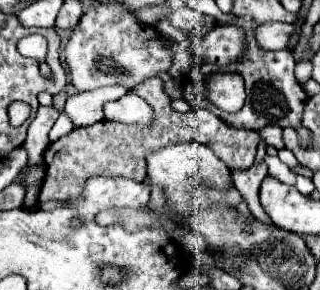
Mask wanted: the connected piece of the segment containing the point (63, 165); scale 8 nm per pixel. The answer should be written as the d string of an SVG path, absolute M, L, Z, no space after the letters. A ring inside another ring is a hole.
M152 77L134 87L136 95L142 97L154 111L152 125L126 125L116 121L98 121L90 127L76 127L66 137L50 143L44 153L46 175L38 193L38 201L62 201L68 197L78 197L80 189L84 189L84 181L92 175L108 175L108 177L132 177L136 181L146 179L146 155L150 149L160 149L160 145L172 145L174 141L200 141L208 145L214 153L220 153L220 159L228 165L228 169L248 169L254 161L258 147L258 133L248 133L242 129L232 129L224 125L210 111L188 111L176 113L170 107L170 97L162 89L162 79Z

